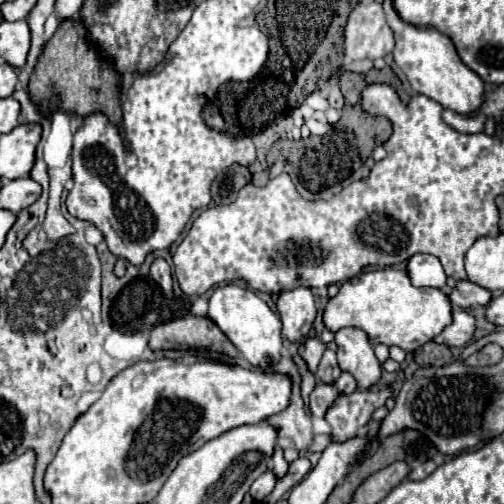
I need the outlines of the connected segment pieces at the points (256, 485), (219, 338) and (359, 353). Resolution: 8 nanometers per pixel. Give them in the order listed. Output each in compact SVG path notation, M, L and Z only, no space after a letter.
M269 468L265 474L261 474L253 484L251 484L251 490L249 490L249 494L255 498L255 500L263 500L266 496L268 496L275 487L276 477L273 474L273 470Z
M185 316L155 326L151 330L149 348L153 352L203 348L203 350L227 354L231 358L239 356L237 348L209 318L197 318L197 316Z
M341 328L335 334L339 346L337 360L343 372L353 374L361 390L369 390L381 380L381 364L373 354L373 348L367 340L367 334L357 328Z

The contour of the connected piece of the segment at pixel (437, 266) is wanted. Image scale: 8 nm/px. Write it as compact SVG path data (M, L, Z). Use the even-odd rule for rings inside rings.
M415 254L407 262L407 274L417 288L445 288L445 272L439 258L431 254Z

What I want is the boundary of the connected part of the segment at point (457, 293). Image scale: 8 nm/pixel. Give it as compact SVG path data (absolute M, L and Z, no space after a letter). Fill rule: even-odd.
M459 280L457 286L449 294L451 304L465 308L465 310L487 306L491 298L493 298L491 292L487 292L485 288L479 288L477 284L471 284L469 280Z

